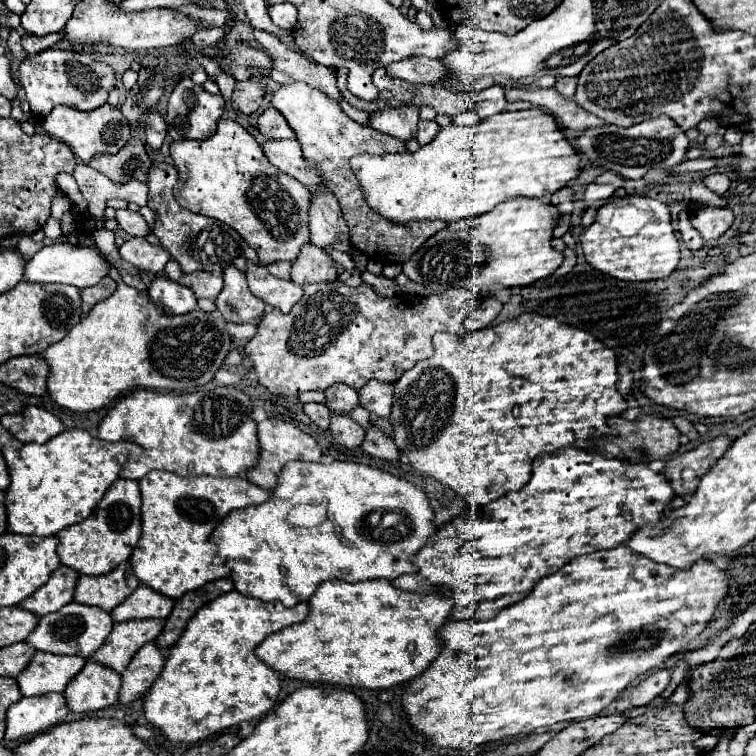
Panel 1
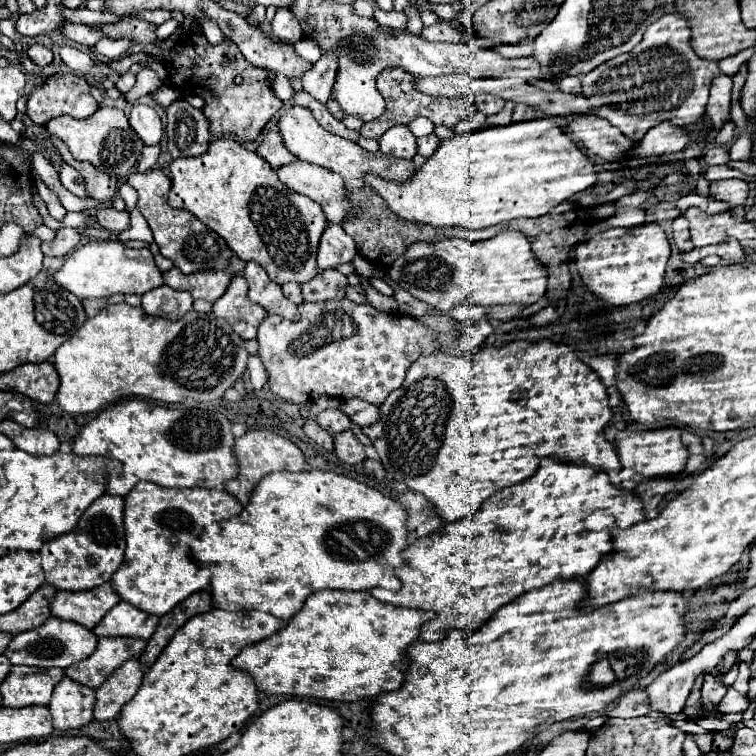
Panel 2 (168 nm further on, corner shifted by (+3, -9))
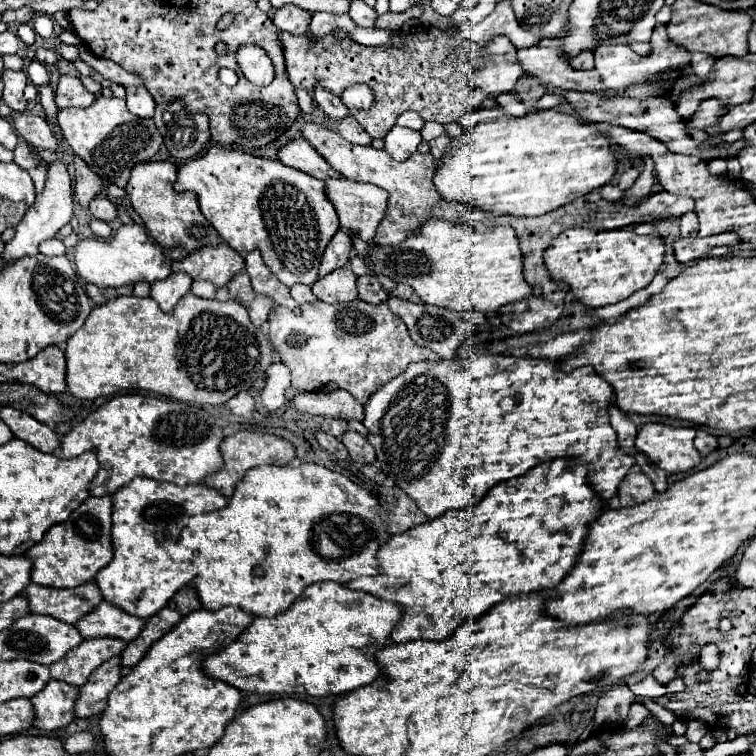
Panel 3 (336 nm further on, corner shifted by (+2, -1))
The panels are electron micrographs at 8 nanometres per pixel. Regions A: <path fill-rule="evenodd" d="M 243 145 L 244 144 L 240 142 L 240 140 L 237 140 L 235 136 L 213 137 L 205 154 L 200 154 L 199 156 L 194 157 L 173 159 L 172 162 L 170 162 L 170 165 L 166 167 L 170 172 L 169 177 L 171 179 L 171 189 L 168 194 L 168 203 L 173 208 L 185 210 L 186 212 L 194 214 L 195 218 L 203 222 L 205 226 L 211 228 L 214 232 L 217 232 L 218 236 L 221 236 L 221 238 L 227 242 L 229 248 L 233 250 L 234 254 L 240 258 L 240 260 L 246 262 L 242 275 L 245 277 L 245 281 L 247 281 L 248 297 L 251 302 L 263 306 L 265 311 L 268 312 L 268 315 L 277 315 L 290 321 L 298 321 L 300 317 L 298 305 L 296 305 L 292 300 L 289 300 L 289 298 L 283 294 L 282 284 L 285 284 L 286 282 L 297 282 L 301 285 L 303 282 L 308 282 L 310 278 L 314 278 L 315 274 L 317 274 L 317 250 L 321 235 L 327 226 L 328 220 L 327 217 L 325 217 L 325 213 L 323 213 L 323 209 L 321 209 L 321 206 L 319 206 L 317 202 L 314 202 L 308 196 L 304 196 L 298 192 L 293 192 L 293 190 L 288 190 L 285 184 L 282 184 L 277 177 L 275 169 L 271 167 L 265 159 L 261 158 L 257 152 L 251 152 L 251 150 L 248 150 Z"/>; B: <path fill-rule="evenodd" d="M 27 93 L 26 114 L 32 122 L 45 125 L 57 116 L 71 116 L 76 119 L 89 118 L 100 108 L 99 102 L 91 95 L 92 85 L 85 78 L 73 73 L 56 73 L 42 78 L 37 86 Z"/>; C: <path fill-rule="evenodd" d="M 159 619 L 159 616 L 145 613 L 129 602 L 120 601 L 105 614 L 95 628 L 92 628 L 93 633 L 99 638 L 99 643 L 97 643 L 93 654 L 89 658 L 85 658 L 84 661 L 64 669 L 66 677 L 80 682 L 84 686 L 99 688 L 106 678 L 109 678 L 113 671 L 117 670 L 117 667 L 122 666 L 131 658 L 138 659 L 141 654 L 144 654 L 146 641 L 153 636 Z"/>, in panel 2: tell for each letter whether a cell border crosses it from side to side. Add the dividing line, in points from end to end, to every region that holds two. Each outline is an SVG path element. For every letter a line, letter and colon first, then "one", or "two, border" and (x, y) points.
A: two, border (246, 263), (254, 260), (276, 283), (281, 285)
B: one
C: two, border (99, 638), (103, 636), (128, 636), (146, 640)

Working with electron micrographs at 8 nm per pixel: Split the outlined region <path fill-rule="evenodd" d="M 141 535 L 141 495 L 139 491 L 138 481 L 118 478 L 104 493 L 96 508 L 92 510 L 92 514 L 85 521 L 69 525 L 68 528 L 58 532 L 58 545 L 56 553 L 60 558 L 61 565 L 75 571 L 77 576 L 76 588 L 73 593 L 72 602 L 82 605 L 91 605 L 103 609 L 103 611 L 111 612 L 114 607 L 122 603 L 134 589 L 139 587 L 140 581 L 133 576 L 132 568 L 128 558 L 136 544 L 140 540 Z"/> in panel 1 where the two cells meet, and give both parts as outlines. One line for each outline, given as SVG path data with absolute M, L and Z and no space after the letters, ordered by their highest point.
M118 478L104 493L85 521L58 532L56 553L61 565L78 575L107 575L128 561L141 535L141 495L138 481Z
M125 561L107 575L78 575L72 602L111 612L139 585L129 561Z

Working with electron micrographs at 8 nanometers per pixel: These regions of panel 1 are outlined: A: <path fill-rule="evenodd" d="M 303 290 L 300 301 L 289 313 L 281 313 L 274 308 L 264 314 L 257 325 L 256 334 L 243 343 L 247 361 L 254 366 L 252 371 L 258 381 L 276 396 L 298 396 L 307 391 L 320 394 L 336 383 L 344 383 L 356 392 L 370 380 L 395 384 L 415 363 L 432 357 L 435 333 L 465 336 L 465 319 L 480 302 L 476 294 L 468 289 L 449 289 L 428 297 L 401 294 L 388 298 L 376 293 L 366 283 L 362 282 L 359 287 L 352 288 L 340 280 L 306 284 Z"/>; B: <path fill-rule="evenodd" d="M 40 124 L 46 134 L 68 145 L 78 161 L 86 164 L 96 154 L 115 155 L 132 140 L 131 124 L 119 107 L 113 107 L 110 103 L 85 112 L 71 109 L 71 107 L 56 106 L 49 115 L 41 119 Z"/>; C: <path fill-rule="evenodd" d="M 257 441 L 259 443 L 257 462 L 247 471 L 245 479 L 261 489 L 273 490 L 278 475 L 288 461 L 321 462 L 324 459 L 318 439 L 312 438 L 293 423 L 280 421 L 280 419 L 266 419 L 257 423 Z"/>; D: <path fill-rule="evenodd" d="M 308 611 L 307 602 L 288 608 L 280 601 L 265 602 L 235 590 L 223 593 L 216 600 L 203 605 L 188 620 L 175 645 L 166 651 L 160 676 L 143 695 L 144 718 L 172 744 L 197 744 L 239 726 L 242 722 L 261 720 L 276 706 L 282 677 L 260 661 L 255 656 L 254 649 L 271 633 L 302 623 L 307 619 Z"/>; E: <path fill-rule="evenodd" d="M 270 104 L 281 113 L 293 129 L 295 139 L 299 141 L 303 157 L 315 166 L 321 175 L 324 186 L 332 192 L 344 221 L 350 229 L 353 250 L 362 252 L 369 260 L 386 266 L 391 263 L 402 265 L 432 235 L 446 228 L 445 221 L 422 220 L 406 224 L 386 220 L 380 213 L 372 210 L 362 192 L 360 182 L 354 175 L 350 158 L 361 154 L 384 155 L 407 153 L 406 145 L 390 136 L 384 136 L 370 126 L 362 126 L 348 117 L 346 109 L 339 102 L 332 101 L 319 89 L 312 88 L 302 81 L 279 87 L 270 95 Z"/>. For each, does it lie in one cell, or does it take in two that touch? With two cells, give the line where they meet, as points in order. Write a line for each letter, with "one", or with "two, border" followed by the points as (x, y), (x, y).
A: one
B: one
C: one
D: one
E: one

